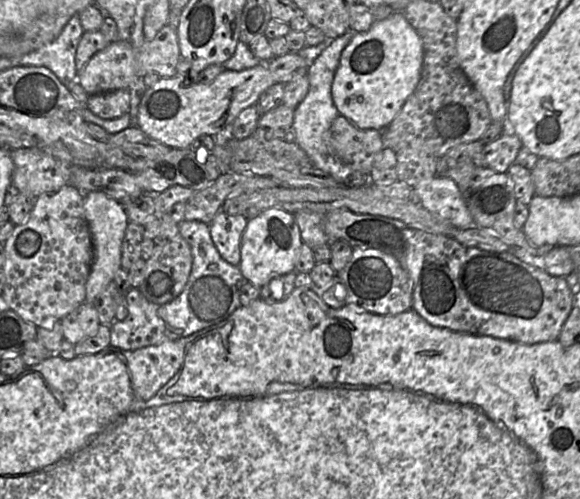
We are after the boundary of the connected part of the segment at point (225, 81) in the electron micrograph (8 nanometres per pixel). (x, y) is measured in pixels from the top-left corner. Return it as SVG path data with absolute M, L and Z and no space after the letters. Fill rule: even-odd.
M268 63L242 71L224 70L211 83L191 82L183 76L161 77L154 85L147 88L139 104L134 125L151 139L171 148L189 148L190 144L203 135L215 136L231 125L239 113L245 108L255 105L261 94L275 84L268 69Z

